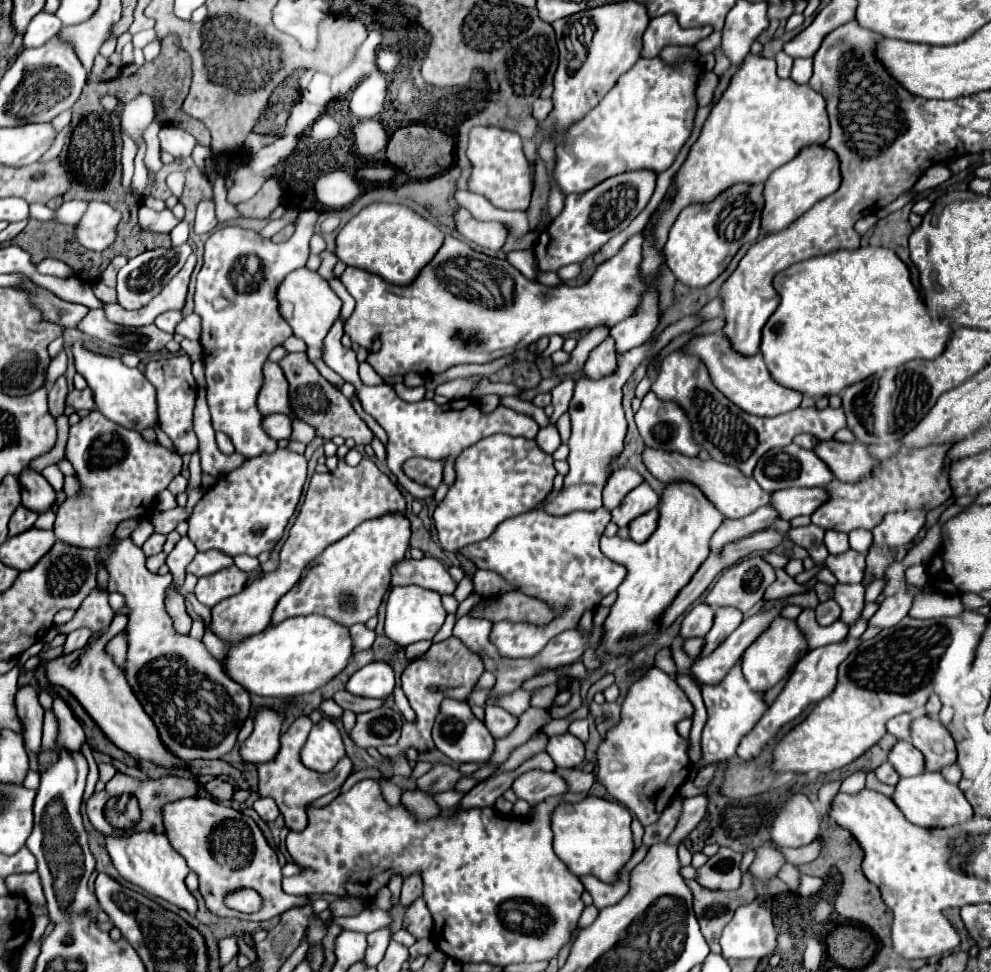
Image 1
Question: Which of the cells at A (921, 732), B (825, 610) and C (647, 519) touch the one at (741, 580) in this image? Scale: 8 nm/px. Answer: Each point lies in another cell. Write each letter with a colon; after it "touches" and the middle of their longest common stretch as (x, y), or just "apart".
A: apart
B: apart
C: apart

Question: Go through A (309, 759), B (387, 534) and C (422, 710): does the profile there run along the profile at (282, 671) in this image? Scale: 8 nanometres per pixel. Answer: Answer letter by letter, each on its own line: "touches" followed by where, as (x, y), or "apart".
A: apart
B: touches (316, 614)
C: apart

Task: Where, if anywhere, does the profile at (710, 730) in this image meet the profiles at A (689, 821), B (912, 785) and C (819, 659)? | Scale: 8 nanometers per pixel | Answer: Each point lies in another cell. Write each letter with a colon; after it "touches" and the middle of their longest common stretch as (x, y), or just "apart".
A: apart
B: apart
C: touches (750, 730)

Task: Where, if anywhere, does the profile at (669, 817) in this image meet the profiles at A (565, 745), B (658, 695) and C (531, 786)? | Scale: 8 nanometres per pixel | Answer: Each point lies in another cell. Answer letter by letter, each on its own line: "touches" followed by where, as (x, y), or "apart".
A: apart
B: touches (660, 815)
C: apart

